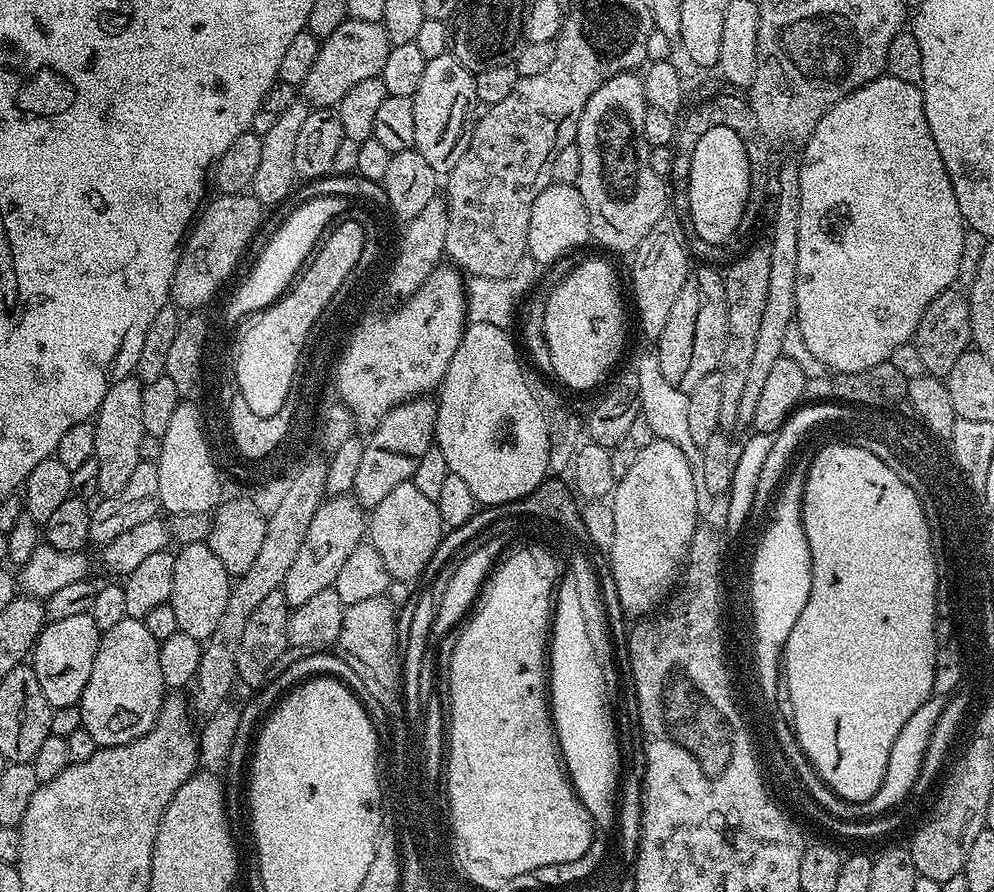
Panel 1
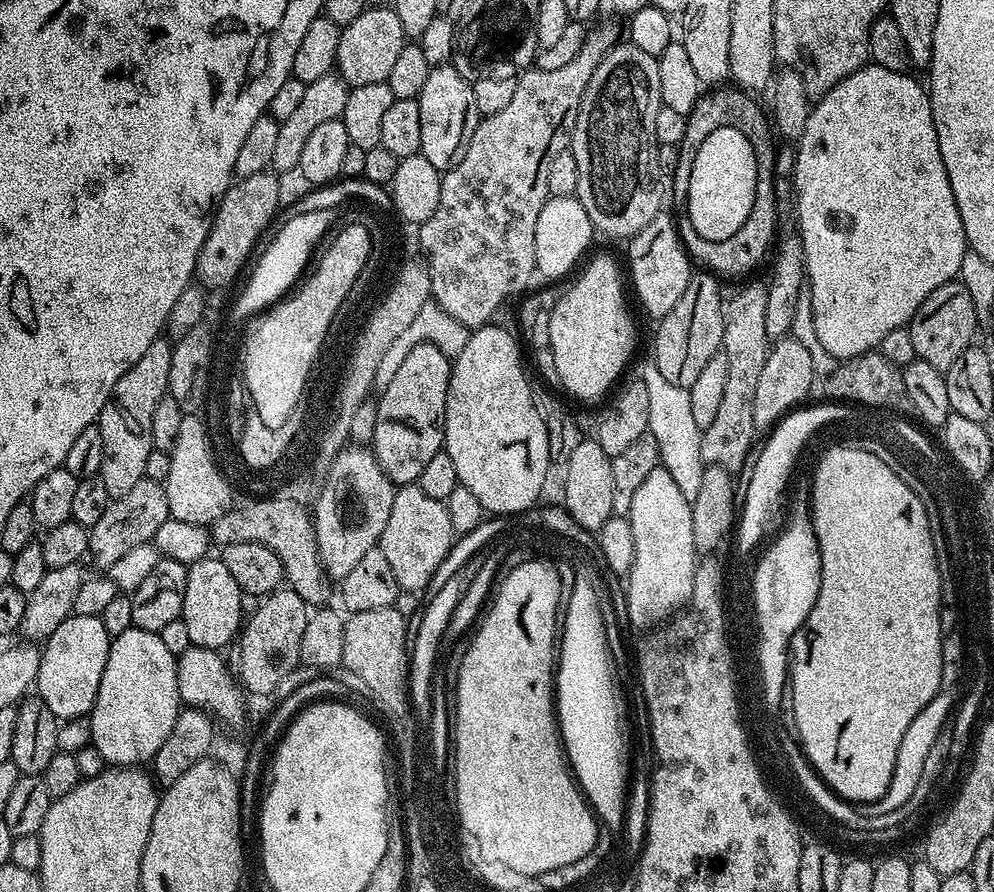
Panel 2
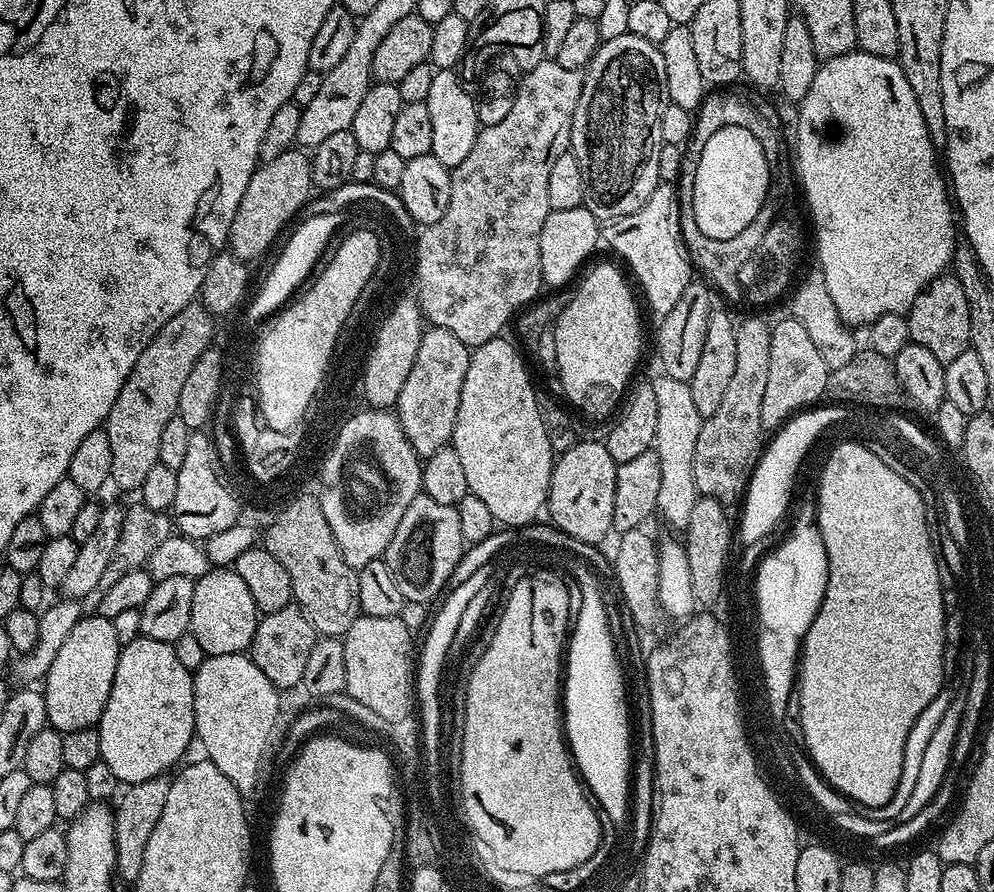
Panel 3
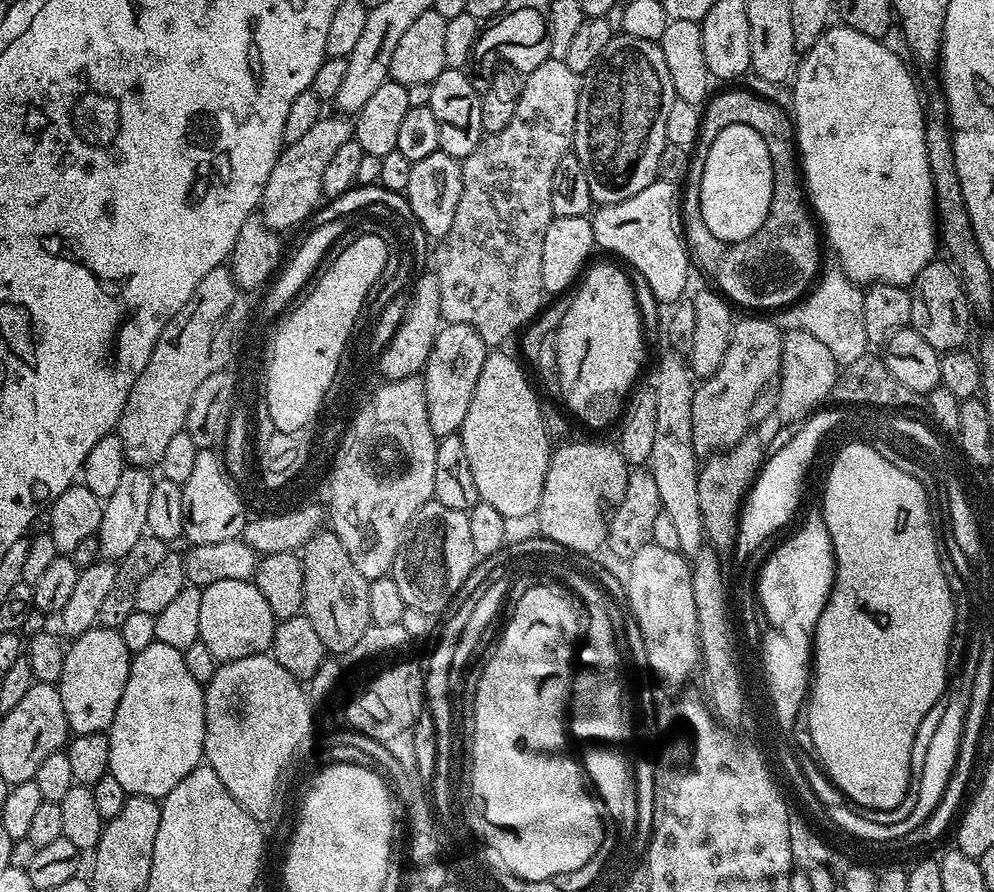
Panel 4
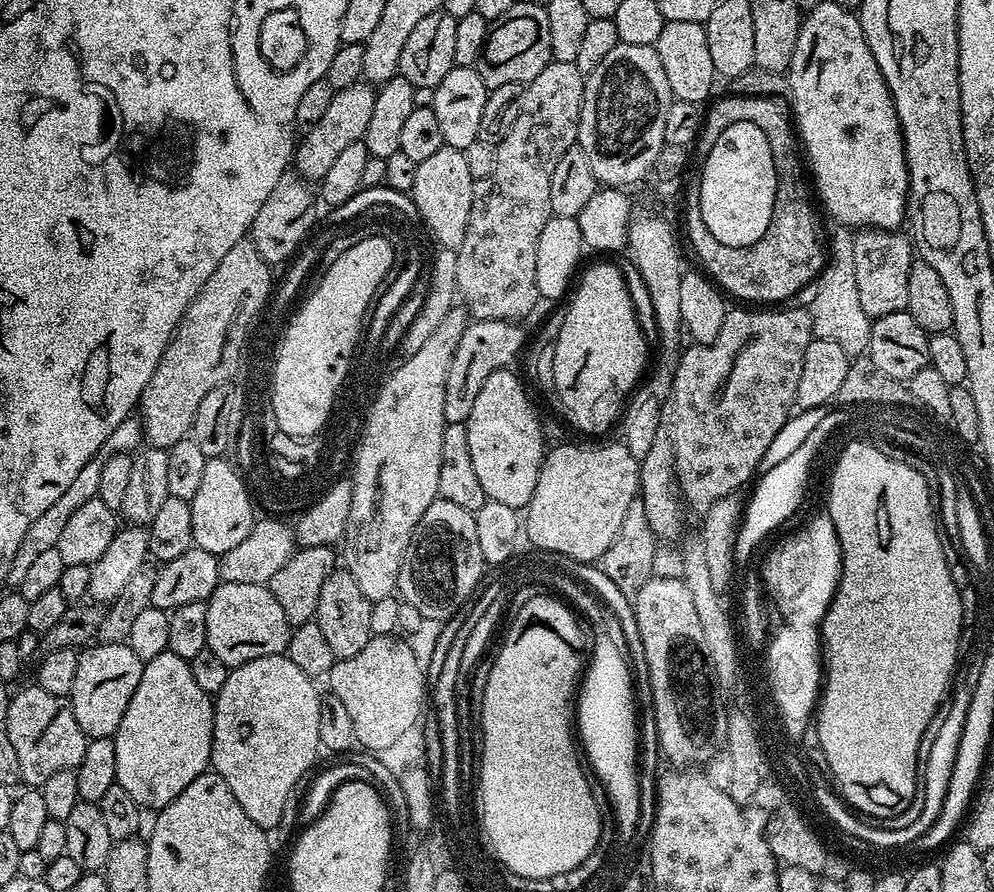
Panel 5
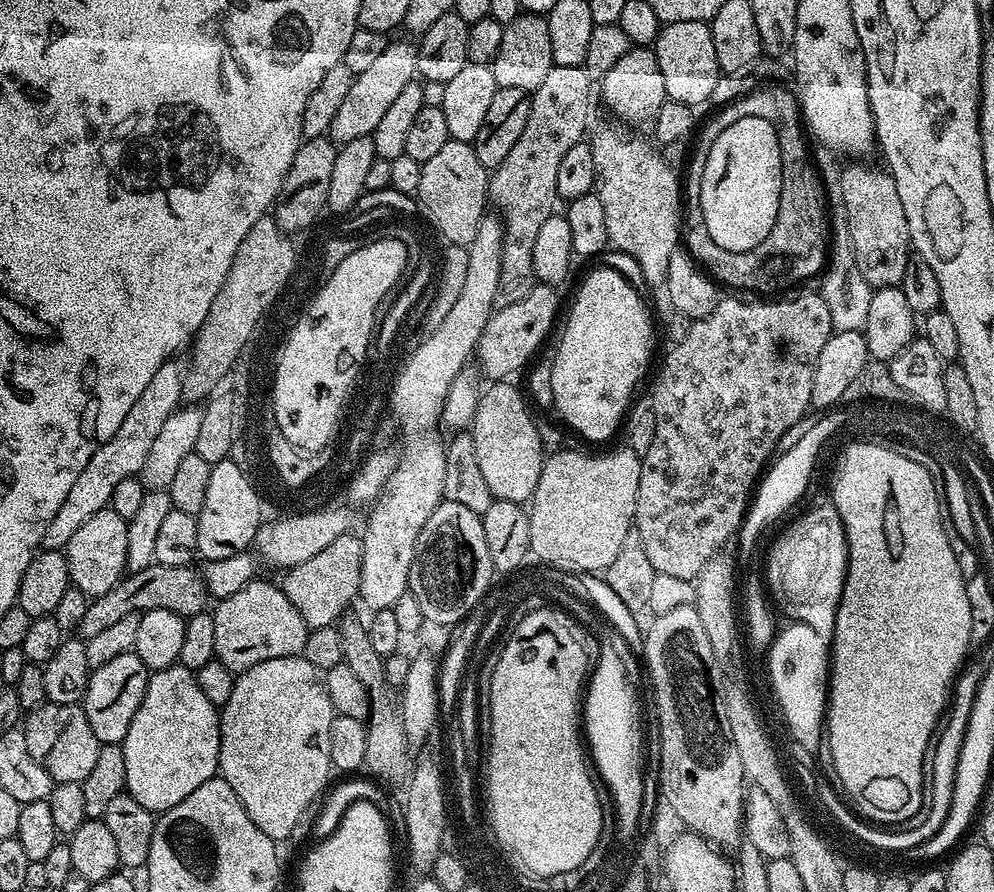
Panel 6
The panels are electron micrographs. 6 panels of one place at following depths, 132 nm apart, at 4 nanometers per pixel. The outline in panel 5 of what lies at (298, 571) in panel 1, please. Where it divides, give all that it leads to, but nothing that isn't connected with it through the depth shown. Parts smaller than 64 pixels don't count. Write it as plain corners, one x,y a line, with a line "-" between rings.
457,306
442,318
438,330
430,337
418,354
401,359
399,369
391,384
377,396
373,409
363,421
362,431
354,449
354,463
350,468
352,497
350,518
344,531
342,549
348,559
346,571
358,582
362,594
370,601
381,600
397,591
398,574
402,570
402,558
406,546
414,534
414,526
426,514
429,506
438,499
438,466
442,466
442,434
444,433
446,406
446,374
450,370
450,358
458,350
458,338
468,329
470,317
463,307

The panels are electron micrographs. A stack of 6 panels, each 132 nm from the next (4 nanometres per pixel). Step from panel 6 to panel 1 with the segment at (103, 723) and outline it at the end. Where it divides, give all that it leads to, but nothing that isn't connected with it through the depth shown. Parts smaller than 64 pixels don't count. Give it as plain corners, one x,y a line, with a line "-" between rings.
91,612
48,620
45,623
32,645
30,667
52,709
80,703
82,690
86,690
86,682
90,679
90,669
94,667
94,654
98,654
101,635

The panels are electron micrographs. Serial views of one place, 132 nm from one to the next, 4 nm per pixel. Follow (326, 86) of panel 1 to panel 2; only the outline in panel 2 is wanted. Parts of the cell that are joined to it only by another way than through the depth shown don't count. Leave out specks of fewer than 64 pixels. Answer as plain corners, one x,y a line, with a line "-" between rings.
370,6
365,12
358,14
354,22
341,27
335,71
349,89
383,84
387,81
398,54
402,54
405,43
406,37
398,14
390,6

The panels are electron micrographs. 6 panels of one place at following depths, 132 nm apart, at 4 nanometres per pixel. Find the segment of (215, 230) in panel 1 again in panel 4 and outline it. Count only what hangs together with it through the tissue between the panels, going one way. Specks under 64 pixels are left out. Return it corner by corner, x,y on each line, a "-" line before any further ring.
321,115
314,126
298,142
287,145
281,151
280,157
274,162
274,170
270,170
270,178
264,187
260,199
259,215
268,225
277,230
292,228
300,224
308,215
315,213
321,207
324,191
322,190
322,174
326,171
326,162
334,158
341,148
342,142
353,139
354,124
347,115

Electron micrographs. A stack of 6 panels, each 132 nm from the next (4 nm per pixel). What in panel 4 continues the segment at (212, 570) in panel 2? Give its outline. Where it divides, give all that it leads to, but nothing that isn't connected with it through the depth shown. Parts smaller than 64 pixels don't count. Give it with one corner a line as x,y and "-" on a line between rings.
223,580
203,585
198,634
217,662
259,656
272,646
277,618
252,580

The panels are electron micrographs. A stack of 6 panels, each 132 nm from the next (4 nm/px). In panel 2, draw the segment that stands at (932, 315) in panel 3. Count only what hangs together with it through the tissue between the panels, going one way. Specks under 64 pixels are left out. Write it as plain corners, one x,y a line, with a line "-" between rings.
959,279
946,282
918,306
912,323
907,325
910,330
910,338
914,341
916,359
930,362
930,366
946,370
954,366
958,354
962,354
967,348
973,347
976,336
976,323
978,317
974,301

